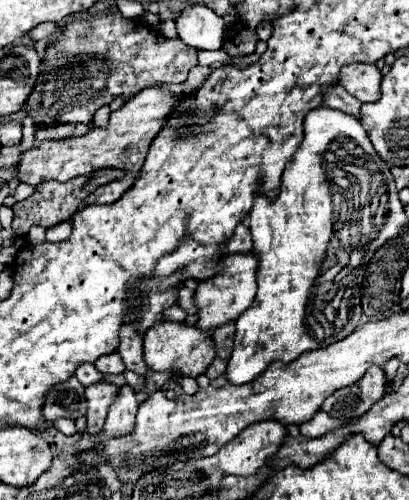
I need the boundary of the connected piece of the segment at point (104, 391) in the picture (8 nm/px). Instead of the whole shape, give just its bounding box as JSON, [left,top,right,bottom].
[86,382,118,434]

